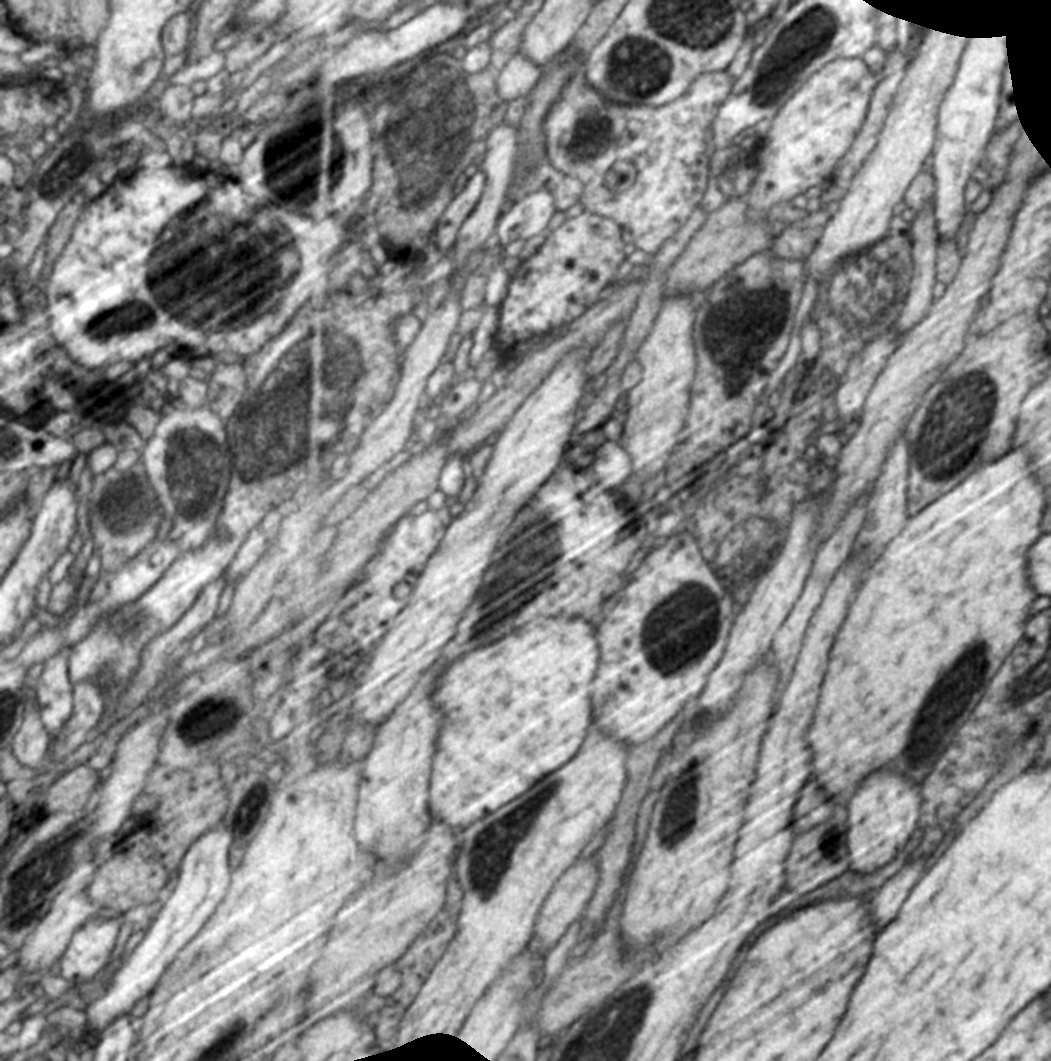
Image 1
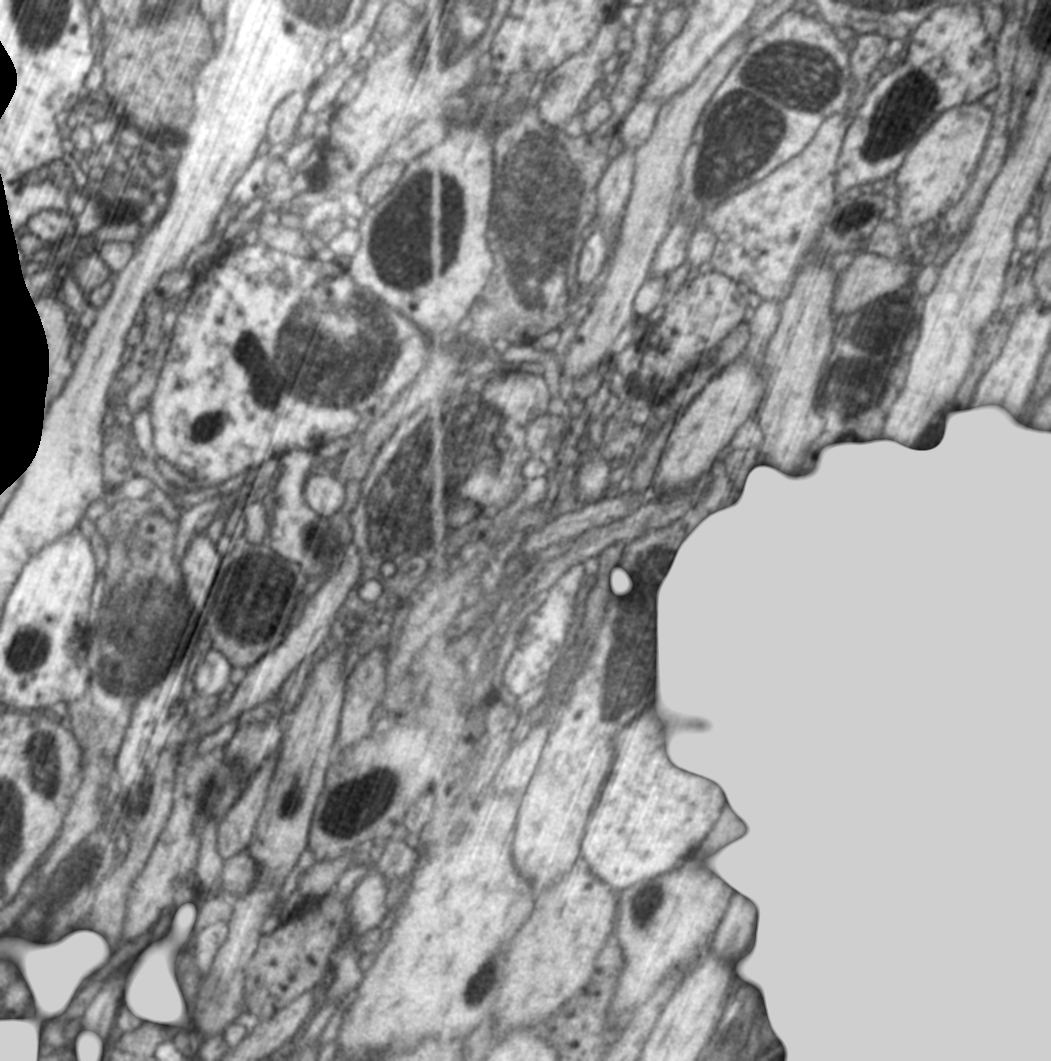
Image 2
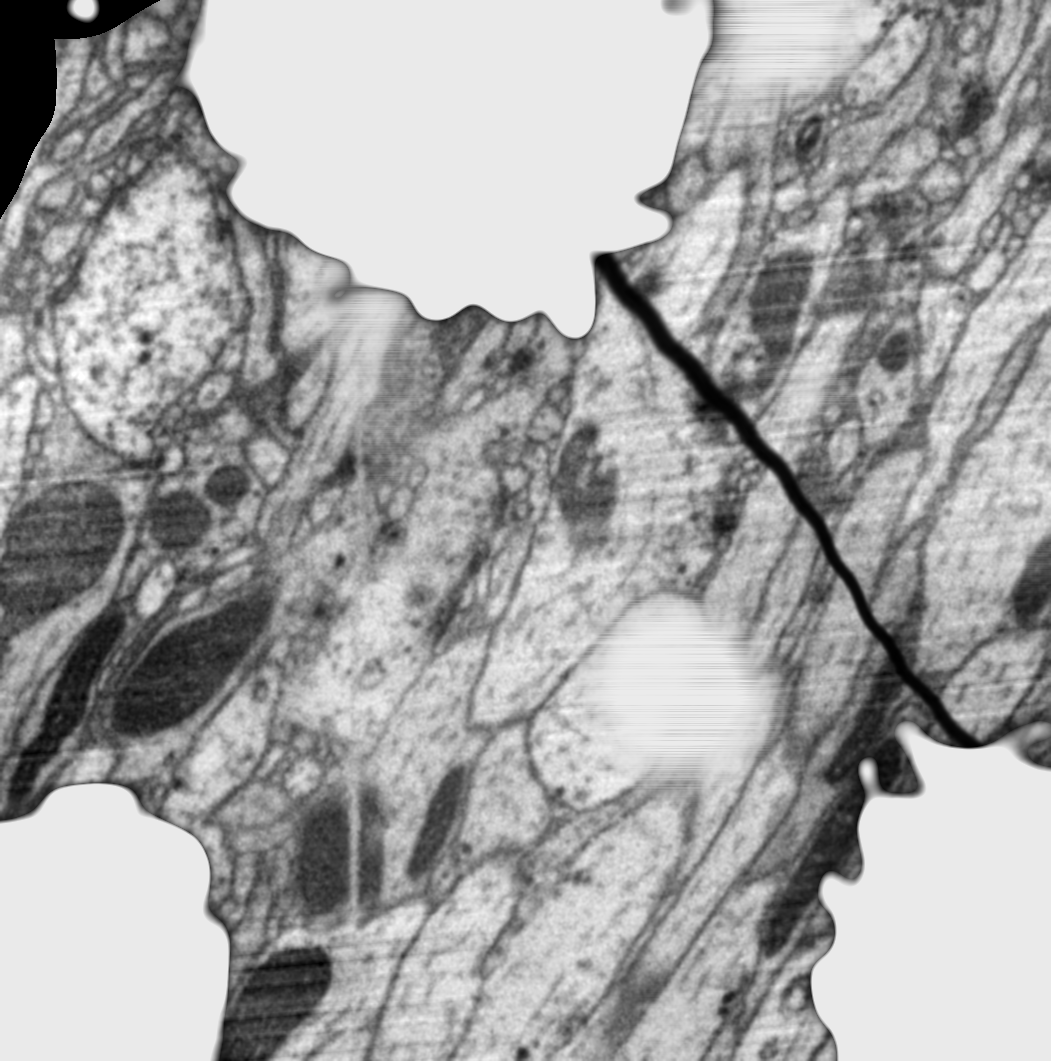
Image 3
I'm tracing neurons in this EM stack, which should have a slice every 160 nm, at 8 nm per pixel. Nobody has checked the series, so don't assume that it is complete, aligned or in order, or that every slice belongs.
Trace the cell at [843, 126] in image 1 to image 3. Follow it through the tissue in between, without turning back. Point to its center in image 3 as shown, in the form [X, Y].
[876, 79]

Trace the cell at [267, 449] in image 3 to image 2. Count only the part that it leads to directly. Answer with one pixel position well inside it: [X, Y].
[324, 493]

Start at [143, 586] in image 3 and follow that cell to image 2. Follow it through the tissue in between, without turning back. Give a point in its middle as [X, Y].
[210, 676]

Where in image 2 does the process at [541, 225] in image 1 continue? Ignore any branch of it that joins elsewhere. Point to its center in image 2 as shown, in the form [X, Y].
[770, 108]

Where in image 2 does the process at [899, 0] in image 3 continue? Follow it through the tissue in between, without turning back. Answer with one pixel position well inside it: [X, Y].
[951, 61]

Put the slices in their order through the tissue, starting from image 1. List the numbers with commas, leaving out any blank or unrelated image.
1, 2, 3

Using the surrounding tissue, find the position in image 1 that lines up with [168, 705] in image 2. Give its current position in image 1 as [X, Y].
[34, 611]

